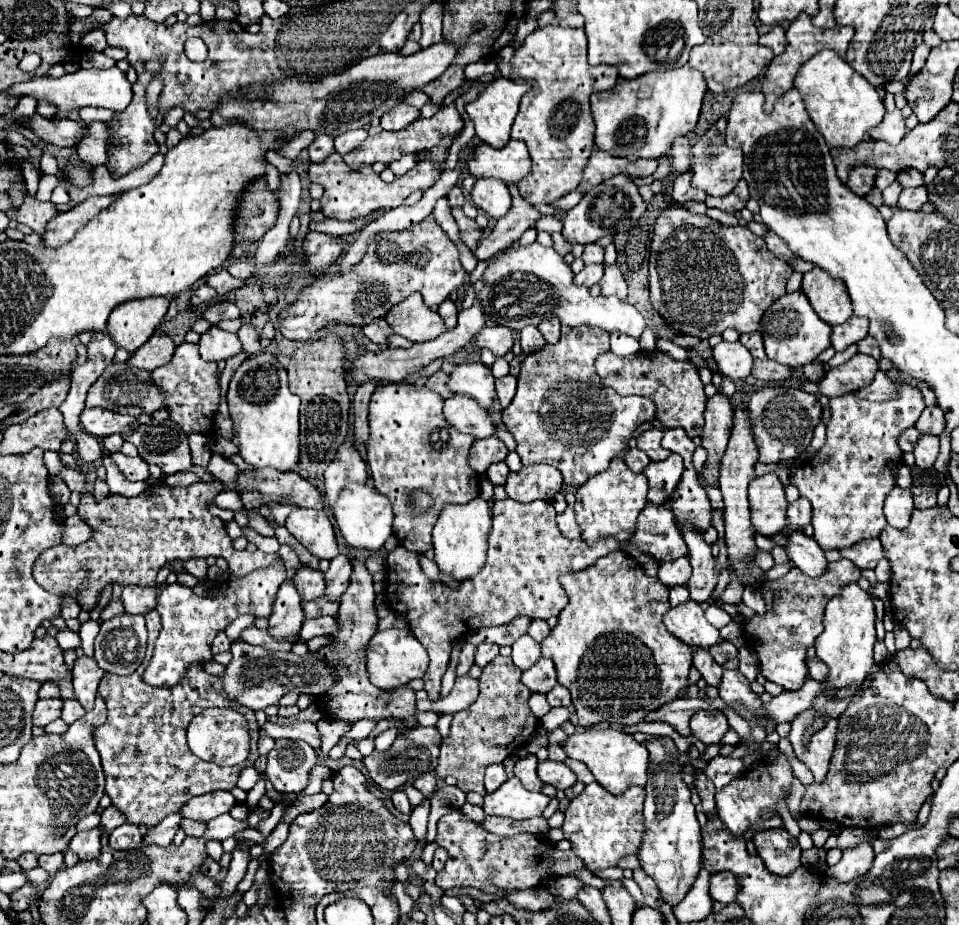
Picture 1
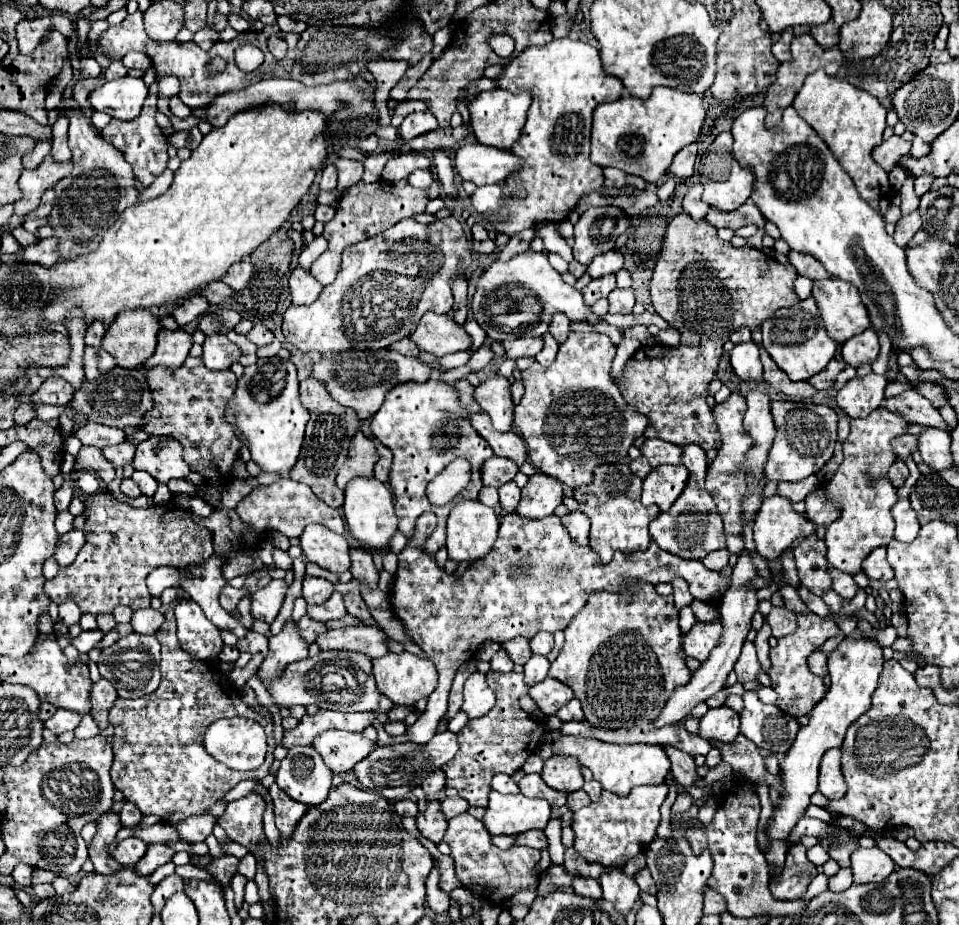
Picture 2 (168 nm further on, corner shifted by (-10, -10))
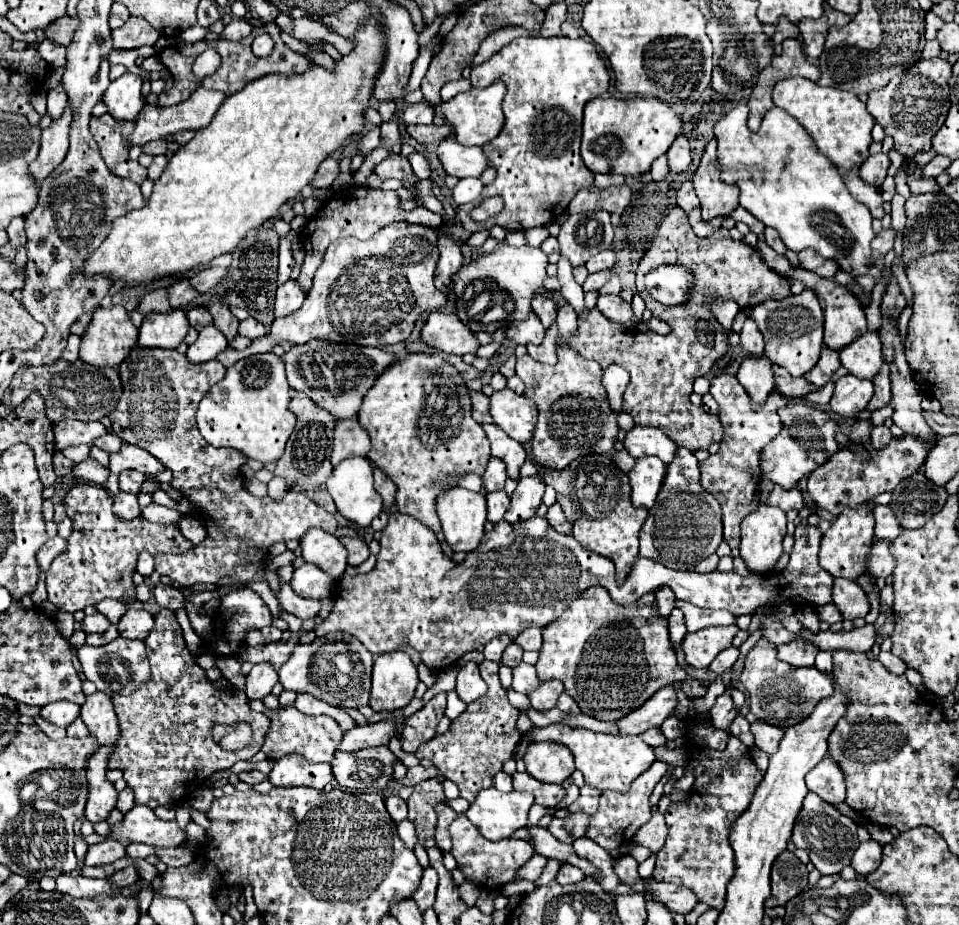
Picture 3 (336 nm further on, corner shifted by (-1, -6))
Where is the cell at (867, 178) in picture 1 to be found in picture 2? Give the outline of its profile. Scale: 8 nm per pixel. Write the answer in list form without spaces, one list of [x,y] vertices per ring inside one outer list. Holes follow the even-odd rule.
[[[816,71],[806,77],[792,107],[834,151],[834,157],[840,161],[842,169],[852,177],[860,197],[874,211],[884,215],[890,205],[892,189],[888,183],[888,173],[872,159],[872,149],[882,143],[882,133],[886,129],[886,109],[878,103],[878,99],[850,85],[848,81],[842,81],[840,77],[830,77],[824,71]]]

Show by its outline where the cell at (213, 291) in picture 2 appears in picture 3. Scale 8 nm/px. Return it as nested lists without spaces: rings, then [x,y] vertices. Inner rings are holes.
[[[187,279],[175,281],[167,291],[169,291],[169,303],[171,303],[171,307],[187,305],[187,303],[195,301],[195,297],[197,297],[197,291],[189,285]]]

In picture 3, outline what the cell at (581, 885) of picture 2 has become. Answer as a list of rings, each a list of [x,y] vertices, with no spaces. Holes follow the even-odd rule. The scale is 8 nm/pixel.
[[[563,863],[563,865],[561,865],[561,869],[559,869],[559,873],[557,873],[557,881],[559,881],[561,885],[577,883],[577,881],[581,881],[581,879],[585,879],[583,871],[581,871],[581,869],[577,869],[575,865],[569,865],[569,863]]]

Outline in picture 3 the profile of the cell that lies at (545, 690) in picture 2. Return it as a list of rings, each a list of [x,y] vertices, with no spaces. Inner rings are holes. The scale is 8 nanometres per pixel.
[[[545,681],[545,683],[541,683],[539,689],[533,691],[533,695],[529,695],[531,707],[537,711],[549,711],[555,707],[561,693],[563,693],[561,681]]]

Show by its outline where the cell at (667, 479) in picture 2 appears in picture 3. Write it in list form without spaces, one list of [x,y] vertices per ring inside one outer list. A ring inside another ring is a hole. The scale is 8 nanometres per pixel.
[[[657,457],[635,459],[633,471],[629,471],[631,483],[631,503],[633,507],[653,507],[657,493],[661,489],[667,465]]]

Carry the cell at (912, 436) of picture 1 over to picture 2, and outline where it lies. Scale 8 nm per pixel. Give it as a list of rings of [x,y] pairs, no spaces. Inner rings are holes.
[[[900,435],[898,439],[894,439],[894,453],[900,457],[900,459],[908,459],[912,457],[912,453],[918,449],[918,437],[916,435]]]

